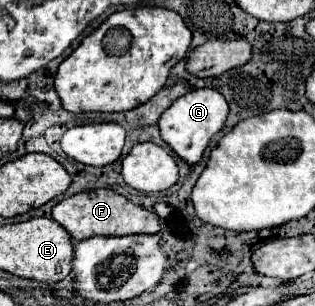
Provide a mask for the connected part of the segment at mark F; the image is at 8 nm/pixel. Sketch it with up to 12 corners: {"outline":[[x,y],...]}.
{"outline":[[109,190],[53,208],[73,240],[159,232],[159,216]]}

